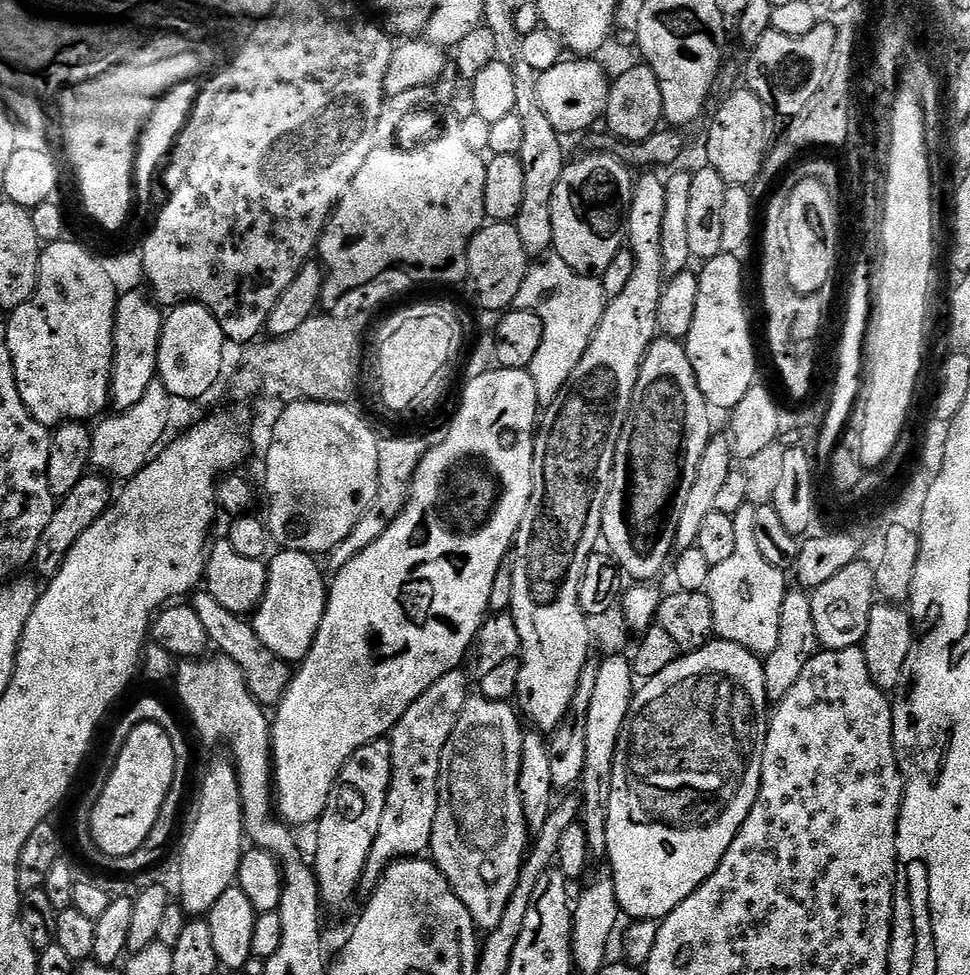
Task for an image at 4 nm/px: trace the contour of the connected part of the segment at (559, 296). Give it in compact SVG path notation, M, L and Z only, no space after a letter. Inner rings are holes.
M555 254L542 261L542 264L533 263L529 267L524 285L516 295L515 307L542 318L542 346L538 354L534 354L530 371L541 405L548 406L552 399L555 401L569 387L576 376L576 368L604 317L606 297L604 285L595 275L584 276L581 272L575 272Z

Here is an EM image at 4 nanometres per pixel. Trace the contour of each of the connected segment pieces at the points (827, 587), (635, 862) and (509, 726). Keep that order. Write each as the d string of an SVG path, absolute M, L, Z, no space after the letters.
M863 559L855 560L850 566L838 570L830 582L822 582L811 593L814 606L814 626L818 629L818 638L827 651L859 648L866 638L870 626L872 607L878 602L876 590L876 569L871 563L864 564Z
M719 638L709 640L697 652L681 655L680 659L666 666L662 674L643 681L635 689L632 705L628 711L628 720L624 723L614 758L614 790L610 790L610 818L606 826L606 846L608 847L606 860L607 863L612 863L610 875L614 882L620 911L625 917L629 916L627 918L629 921L655 920L659 922L663 920L678 906L682 906L682 902L686 902L686 898L690 898L694 890L698 890L700 885L705 884L716 873L726 850L730 850L738 830L746 822L760 793L762 758L768 737L769 719L770 701L766 690L764 660L729 640Z
M469 695L442 754L440 801L430 859L484 934L494 931L502 921L530 848L518 790L524 741L520 724L521 717L511 703Z

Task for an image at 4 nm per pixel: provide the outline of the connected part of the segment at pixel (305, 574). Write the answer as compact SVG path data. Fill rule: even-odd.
M287 550L277 551L277 556L271 557L268 564L268 585L264 591L264 597L259 608L254 613L254 627L262 646L266 650L285 662L303 662L310 654L314 646L314 638L322 626L322 618L326 614L328 605L329 585L324 584L324 576L320 573L320 568L316 565L317 561L304 552L289 552Z

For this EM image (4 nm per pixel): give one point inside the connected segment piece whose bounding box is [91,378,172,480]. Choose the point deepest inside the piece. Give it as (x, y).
(122, 445)

